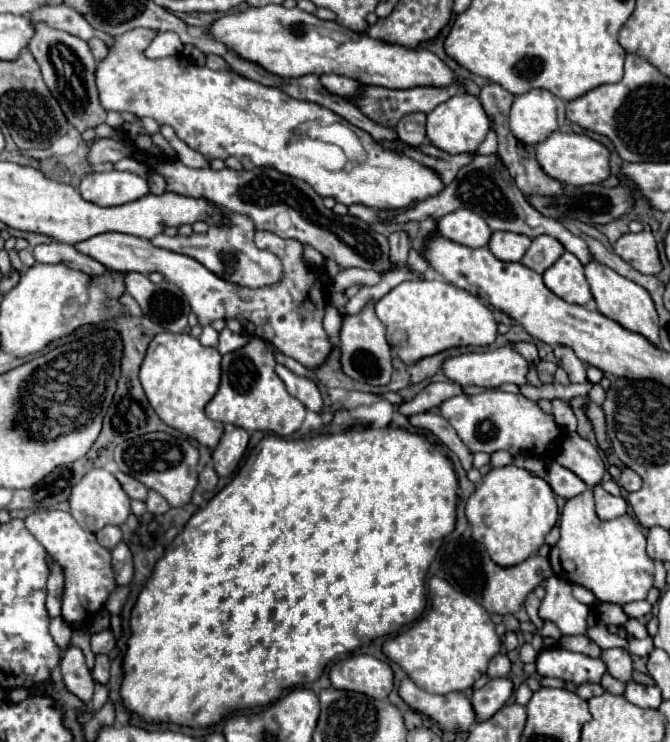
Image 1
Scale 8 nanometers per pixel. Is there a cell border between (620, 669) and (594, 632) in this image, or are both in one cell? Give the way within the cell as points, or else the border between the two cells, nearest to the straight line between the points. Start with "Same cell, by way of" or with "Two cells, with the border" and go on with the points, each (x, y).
Two cells, with the border (602, 650), (610, 648), (621, 648), (629, 652)

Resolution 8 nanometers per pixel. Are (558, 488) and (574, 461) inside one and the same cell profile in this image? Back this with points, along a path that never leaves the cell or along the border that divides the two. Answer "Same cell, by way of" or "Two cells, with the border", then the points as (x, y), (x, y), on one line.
Two cells, with the border (553, 462), (566, 467), (569, 471), (573, 471), (588, 488)

